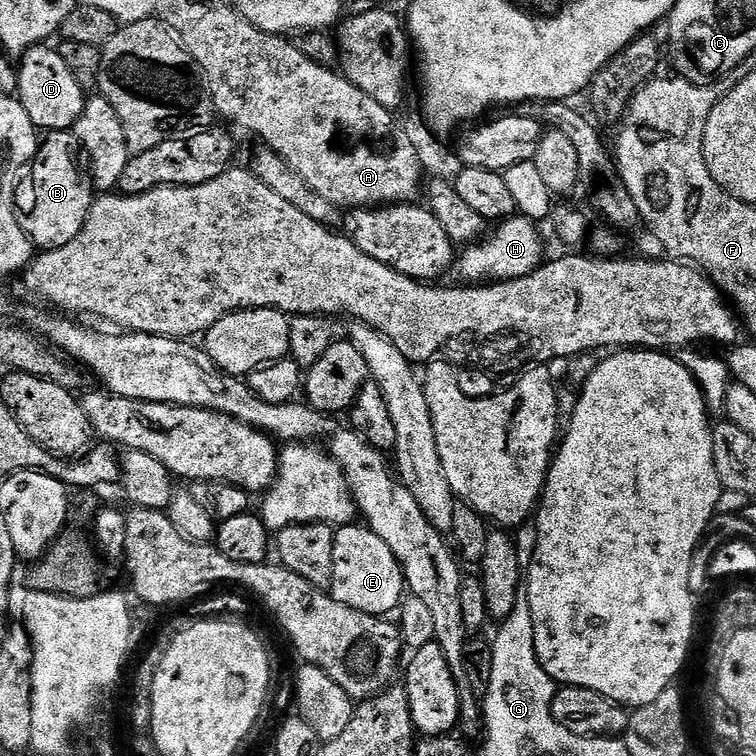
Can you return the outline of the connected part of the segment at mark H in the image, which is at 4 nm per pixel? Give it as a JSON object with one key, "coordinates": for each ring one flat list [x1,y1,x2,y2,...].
{"coordinates":[[519,214,495,225,492,233,469,243,465,252,459,253,454,264,454,272,461,276,461,281,472,286,479,286,485,282,499,282,513,280,531,274,540,267,544,255,541,244,541,233,536,233,537,225,526,216]]}

